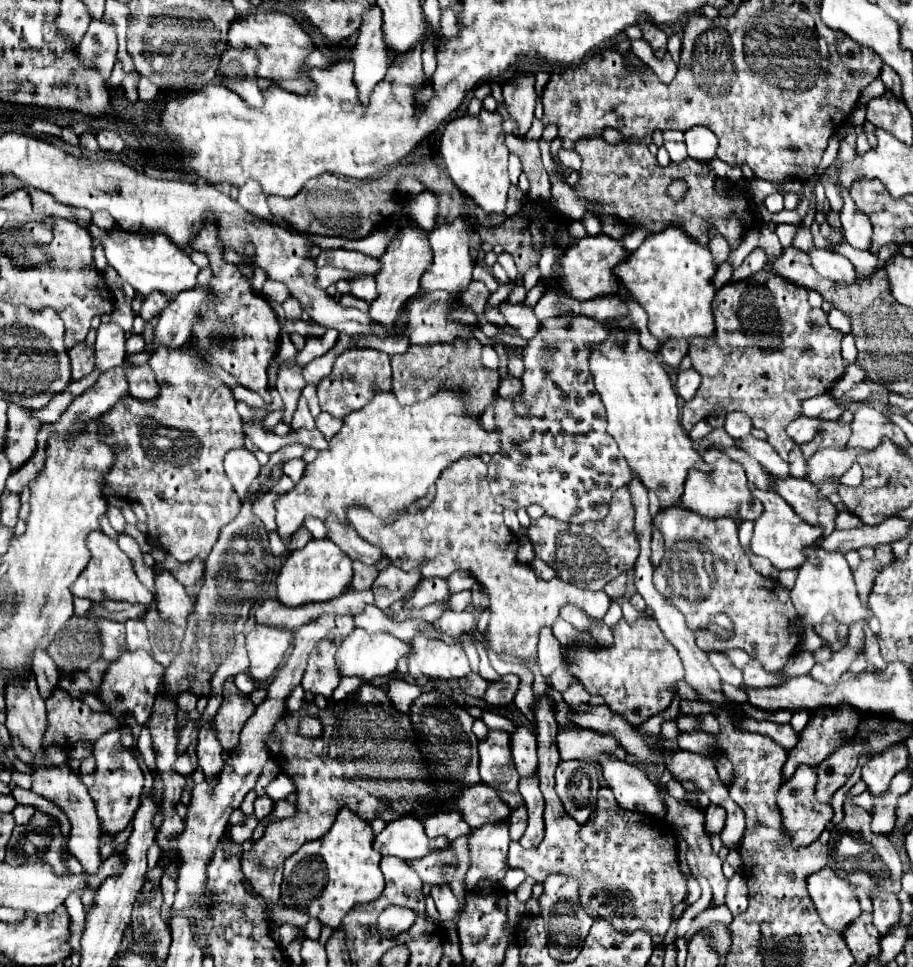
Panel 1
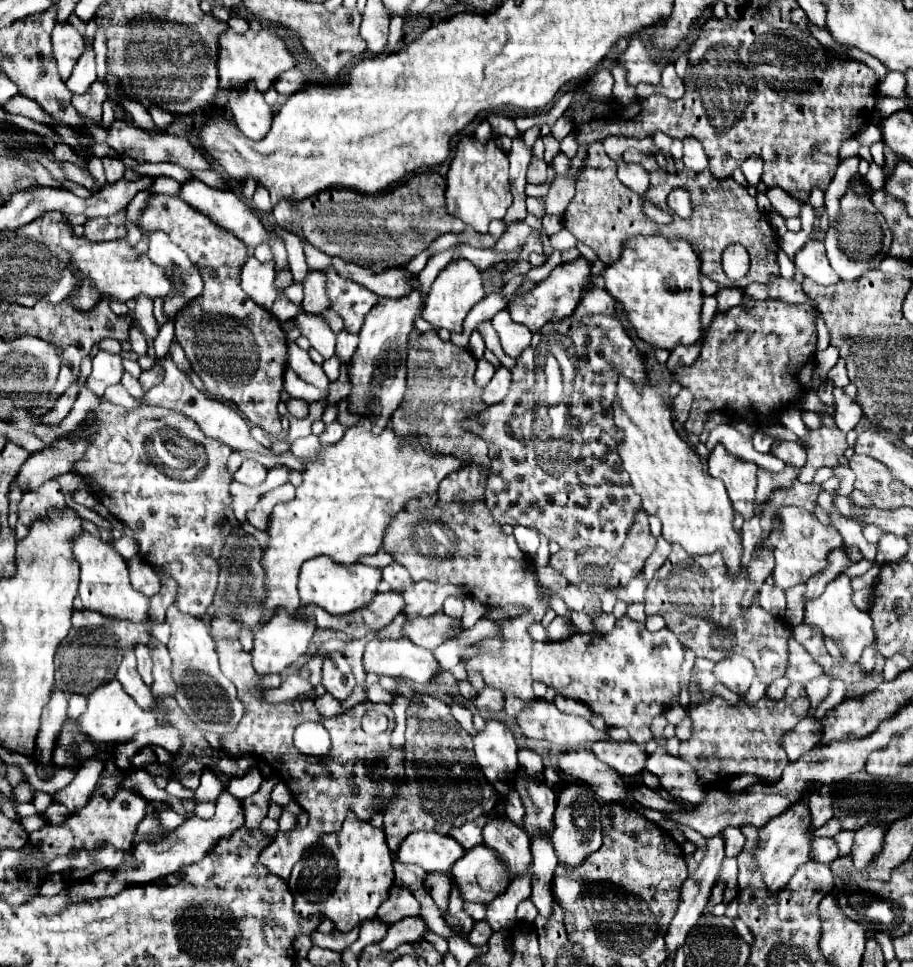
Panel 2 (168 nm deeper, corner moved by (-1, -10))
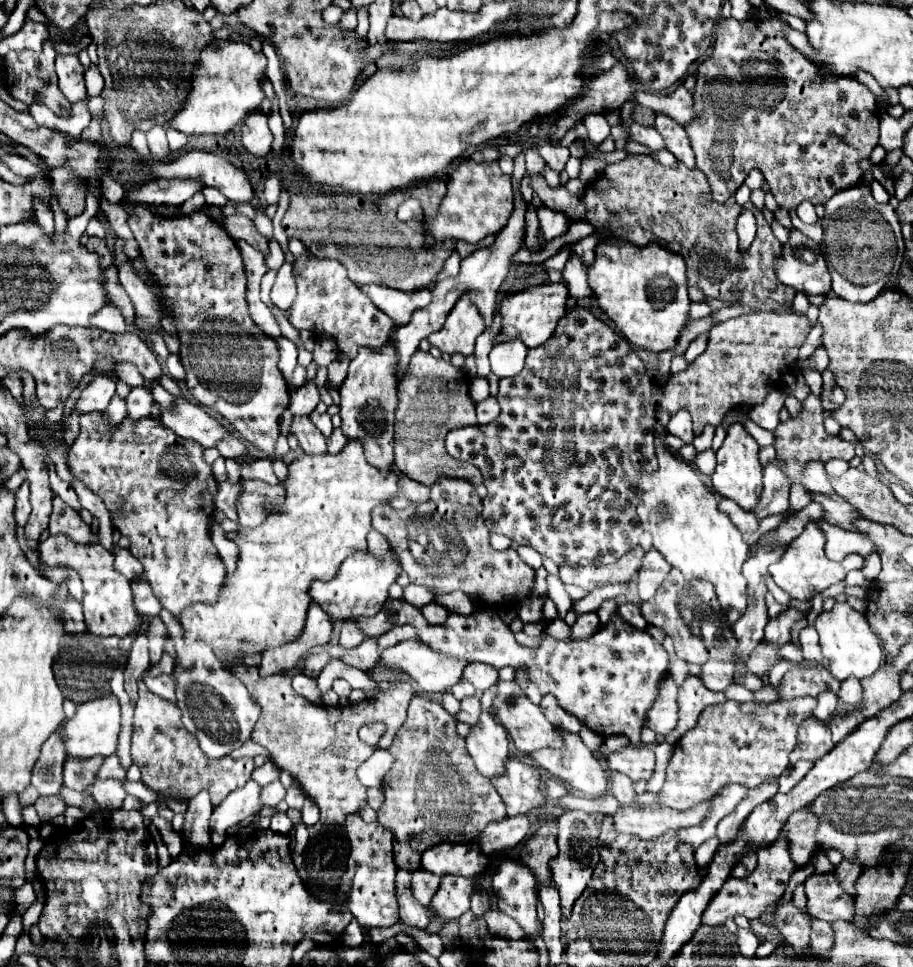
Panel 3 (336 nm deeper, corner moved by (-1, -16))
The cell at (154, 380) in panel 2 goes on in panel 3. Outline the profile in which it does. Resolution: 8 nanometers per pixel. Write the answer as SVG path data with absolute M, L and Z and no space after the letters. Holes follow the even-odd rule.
M137 386L131 390L131 394L127 396L127 416L131 420L139 420L139 418L147 418L151 416L151 408L153 408L155 400L149 388L145 386Z

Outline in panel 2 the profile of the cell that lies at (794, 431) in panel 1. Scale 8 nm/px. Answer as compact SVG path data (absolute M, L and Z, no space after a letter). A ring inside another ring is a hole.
M779 442L779 446L775 446L771 454L783 460L785 464L791 464L797 472L805 466L805 450L801 442Z

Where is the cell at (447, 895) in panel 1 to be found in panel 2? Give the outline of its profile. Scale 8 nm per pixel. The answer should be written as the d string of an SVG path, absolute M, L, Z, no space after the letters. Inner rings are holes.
M425 874L423 878L425 890L429 890L431 898L441 910L447 910L449 904L449 892L451 892L451 882L447 874Z

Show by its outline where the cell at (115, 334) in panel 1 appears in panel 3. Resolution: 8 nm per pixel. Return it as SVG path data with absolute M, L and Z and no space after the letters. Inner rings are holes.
M95 376L89 380L85 390L81 392L75 408L85 414L93 410L105 410L109 406L109 400L115 394L115 380L107 376Z

